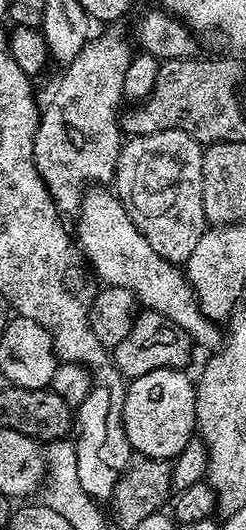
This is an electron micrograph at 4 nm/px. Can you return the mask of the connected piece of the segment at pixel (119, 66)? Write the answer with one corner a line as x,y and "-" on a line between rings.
100,34
85,42
82,52
78,52
78,56
74,56
72,62
67,63
63,67
64,75
60,78
60,83
56,86
56,91
52,94
52,99
48,102
48,107
45,105
40,111
40,123
36,129
34,136
34,160
38,172
42,176
42,180
46,184
46,188
50,192
50,196
54,200
54,204
60,209
61,215
75,215
80,209
80,205
84,203
84,195
93,184
108,184
116,177
116,165
118,164
118,156
120,155
120,147
122,145
122,131
120,128
120,120
122,117
122,105
125,101
124,89
122,88
122,80
126,80
126,68
130,64
134,53
134,46
131,41
128,42
120,34

